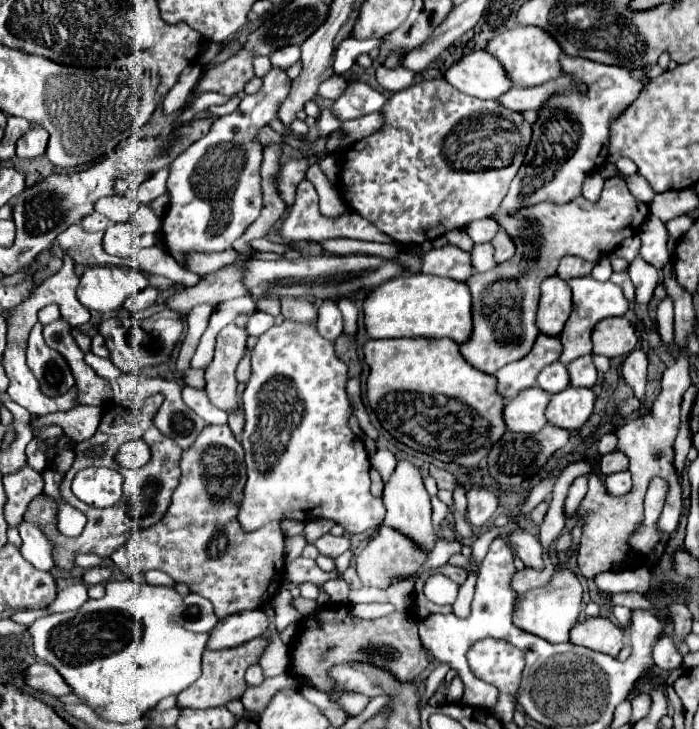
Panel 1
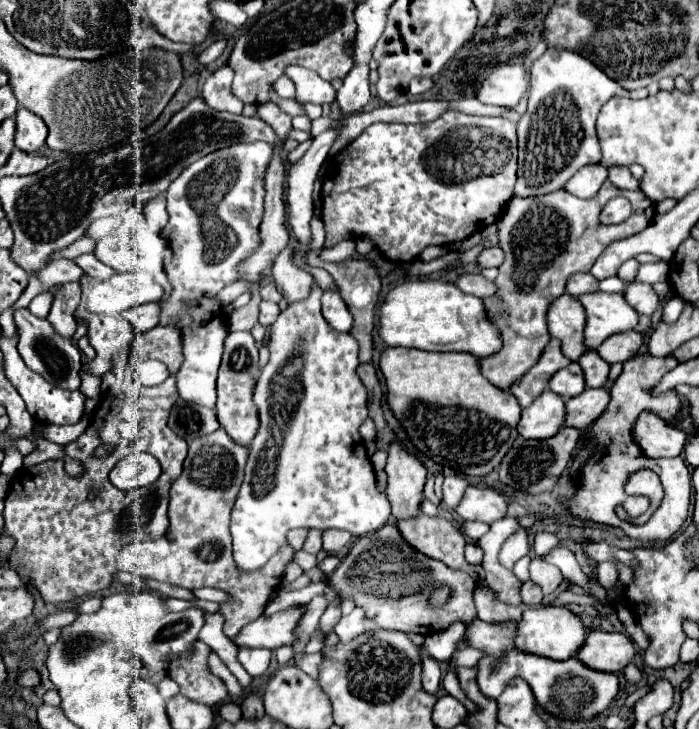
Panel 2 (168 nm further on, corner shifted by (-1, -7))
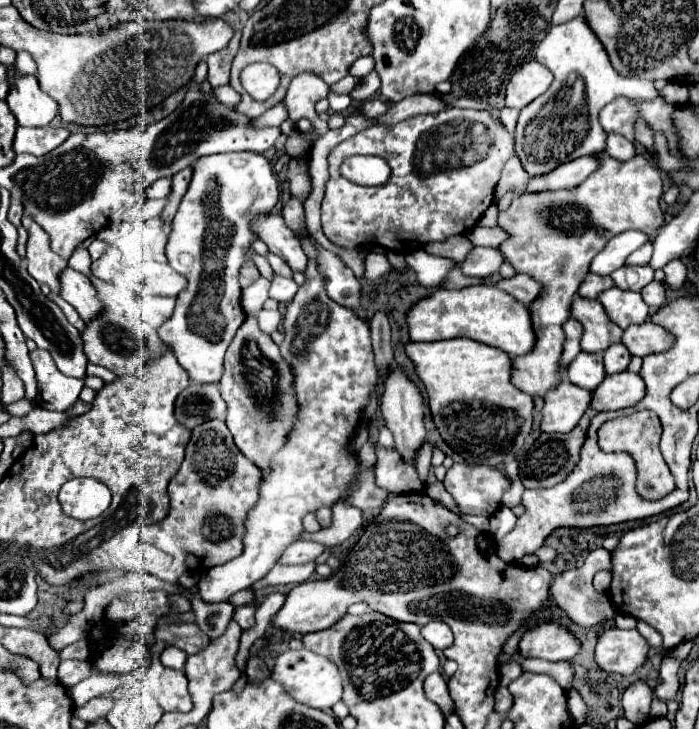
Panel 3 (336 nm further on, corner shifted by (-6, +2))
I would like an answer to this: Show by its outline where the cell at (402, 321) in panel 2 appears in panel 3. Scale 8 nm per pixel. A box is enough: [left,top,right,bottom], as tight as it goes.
[405,285,535,357]

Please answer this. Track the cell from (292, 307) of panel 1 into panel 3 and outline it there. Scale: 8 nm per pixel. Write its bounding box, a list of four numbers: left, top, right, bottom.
[253,215,307,271]

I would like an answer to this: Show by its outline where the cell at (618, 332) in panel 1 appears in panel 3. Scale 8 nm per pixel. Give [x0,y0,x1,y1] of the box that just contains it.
[621,321,671,357]

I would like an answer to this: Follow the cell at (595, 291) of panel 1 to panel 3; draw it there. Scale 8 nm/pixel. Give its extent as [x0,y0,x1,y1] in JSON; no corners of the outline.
[599,287,647,329]

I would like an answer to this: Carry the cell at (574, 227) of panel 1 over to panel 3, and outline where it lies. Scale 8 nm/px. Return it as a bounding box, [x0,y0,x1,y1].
[499,153,665,395]

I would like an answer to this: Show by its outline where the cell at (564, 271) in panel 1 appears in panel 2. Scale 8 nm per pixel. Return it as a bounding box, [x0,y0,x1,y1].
[566,274,598,298]

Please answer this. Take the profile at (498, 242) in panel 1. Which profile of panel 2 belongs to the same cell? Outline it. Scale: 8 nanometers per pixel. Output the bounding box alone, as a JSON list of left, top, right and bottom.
[478,248,504,268]

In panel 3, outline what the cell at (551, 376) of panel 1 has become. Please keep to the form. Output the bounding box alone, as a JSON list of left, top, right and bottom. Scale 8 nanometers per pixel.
[567,351,605,391]

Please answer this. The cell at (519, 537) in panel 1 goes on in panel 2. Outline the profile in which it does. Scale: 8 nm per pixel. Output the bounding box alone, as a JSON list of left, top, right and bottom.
[530,556,562,594]

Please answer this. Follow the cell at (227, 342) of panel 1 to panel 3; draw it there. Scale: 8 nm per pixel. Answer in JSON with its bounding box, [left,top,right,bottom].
[219,317,297,469]

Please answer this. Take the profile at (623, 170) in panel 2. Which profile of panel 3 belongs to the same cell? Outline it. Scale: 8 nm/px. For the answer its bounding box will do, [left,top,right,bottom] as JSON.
[605,135,637,161]

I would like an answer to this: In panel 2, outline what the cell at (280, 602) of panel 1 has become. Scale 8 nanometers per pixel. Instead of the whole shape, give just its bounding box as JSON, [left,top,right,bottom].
[238,646,270,676]

